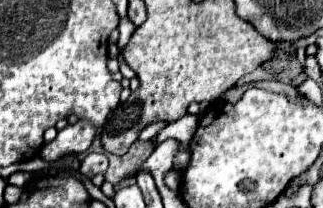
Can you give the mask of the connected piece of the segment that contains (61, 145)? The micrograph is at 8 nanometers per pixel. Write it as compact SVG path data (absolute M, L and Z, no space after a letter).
M77 121L57 133L57 137L41 147L39 157L43 161L57 161L67 153L83 153L89 149L95 137L95 127L89 121Z

